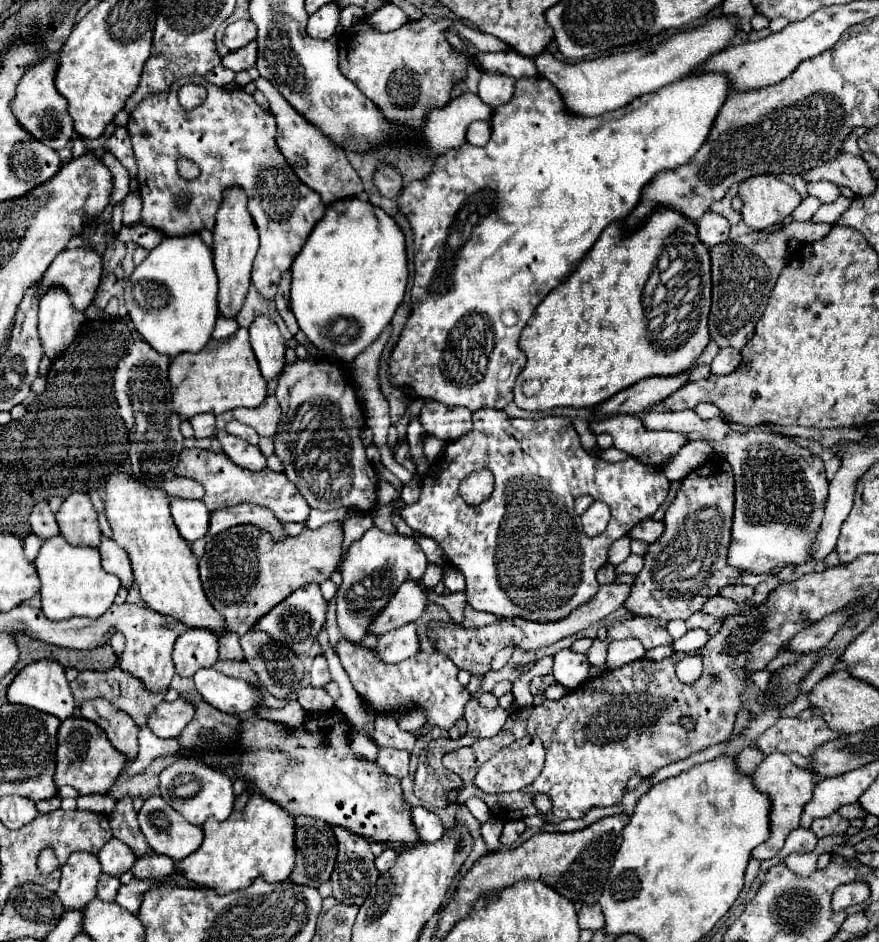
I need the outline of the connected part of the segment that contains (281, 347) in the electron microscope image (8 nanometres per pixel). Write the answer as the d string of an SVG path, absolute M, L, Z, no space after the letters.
M260 316L252 322L252 326L248 330L250 330L252 350L256 354L264 380L270 382L270 380L278 378L286 366L286 360L284 360L286 342L284 342L278 326L268 316Z

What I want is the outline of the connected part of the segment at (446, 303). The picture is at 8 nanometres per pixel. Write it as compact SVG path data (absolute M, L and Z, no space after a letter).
M702 72L702 74L692 74L686 76L678 82L672 82L652 94L644 94L640 98L634 98L628 106L622 106L620 110L612 110L606 114L600 114L600 118L588 118L574 114L566 108L564 98L556 90L556 86L544 78L524 78L516 82L514 96L510 102L494 108L492 114L492 136L484 148L470 150L470 144L464 144L464 150L460 154L444 154L436 166L432 166L432 172L428 174L426 180L422 182L412 182L402 190L400 196L400 208L406 214L406 218L412 224L414 230L414 286L412 286L412 314L400 334L400 340L392 352L390 360L390 374L392 382L402 388L404 394L414 396L414 398L432 398L438 400L446 406L466 406L470 412L478 408L504 408L508 402L512 402L512 390L518 374L526 366L526 354L522 352L518 338L522 328L526 326L528 318L532 316L534 308L542 302L542 298L554 290L560 282L564 282L576 266L582 262L586 252L594 246L602 230L616 220L624 220L630 216L630 212L636 208L640 202L644 186L648 186L656 174L664 170L674 170L676 166L682 166L684 162L690 162L694 154L700 150L700 146L706 142L712 122L716 120L724 100L728 98L730 90L730 80L726 74L716 74L716 72Z

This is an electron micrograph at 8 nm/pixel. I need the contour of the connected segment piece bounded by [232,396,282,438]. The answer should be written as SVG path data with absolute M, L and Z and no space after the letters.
M266 396L264 402L256 408L236 408L232 410L234 418L242 424L252 426L260 436L274 436L280 422L280 406L276 402L276 396Z

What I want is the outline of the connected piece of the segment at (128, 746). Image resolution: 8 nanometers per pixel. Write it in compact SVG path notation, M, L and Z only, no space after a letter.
M94 698L80 706L80 714L82 718L102 726L112 746L124 752L128 756L128 762L134 760L134 756L138 754L138 726L126 712L118 710L104 698Z

